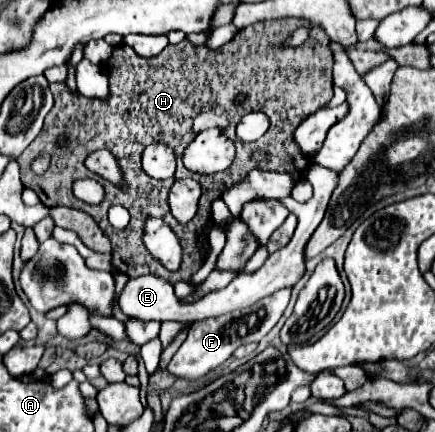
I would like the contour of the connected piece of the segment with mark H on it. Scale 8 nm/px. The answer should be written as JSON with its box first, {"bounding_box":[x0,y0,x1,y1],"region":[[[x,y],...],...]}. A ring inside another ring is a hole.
{"bounding_box":[17,17,333,283],"region":[[[287,17],[287,19],[271,19],[271,21],[259,21],[255,25],[249,25],[241,31],[237,31],[237,35],[227,43],[223,45],[221,49],[207,49],[207,47],[195,47],[191,45],[187,39],[181,41],[179,45],[167,45],[159,55],[155,57],[141,57],[137,55],[129,45],[125,43],[119,43],[115,45],[115,53],[111,53],[111,61],[107,61],[105,65],[105,73],[109,77],[109,95],[107,99],[103,101],[97,101],[97,99],[87,99],[83,95],[75,95],[67,89],[67,83],[63,85],[55,85],[51,83],[51,93],[55,97],[55,105],[53,109],[47,113],[45,117],[45,125],[41,129],[41,133],[37,135],[37,139],[23,151],[23,157],[17,159],[19,167],[21,167],[21,181],[25,187],[33,189],[41,203],[47,205],[47,207],[55,207],[55,205],[65,205],[65,207],[75,207],[75,209],[81,209],[85,213],[89,213],[97,223],[99,227],[103,229],[103,233],[109,237],[111,245],[113,245],[113,269],[119,271],[119,273],[125,273],[129,277],[139,277],[139,275],[147,275],[147,269],[151,275],[157,275],[169,283],[175,283],[175,281],[189,281],[191,275],[203,265],[203,257],[199,253],[199,247],[197,247],[197,237],[199,237],[199,231],[207,225],[207,219],[211,215],[211,201],[221,197],[223,191],[231,185],[235,185],[237,181],[243,179],[245,173],[249,173],[251,169],[255,167],[261,167],[265,171],[297,171],[299,177],[305,177],[307,173],[307,167],[309,167],[309,157],[301,153],[301,149],[295,145],[293,141],[293,131],[295,127],[307,117],[311,115],[313,111],[321,109],[331,97],[333,97],[333,83],[331,83],[331,67],[333,67],[333,53],[329,49],[329,37],[323,29],[319,29],[317,25],[311,29],[311,35],[307,39],[305,45],[301,47],[295,47],[295,49],[283,49],[281,43],[283,39],[287,39],[297,27],[301,25],[307,25],[307,19],[297,19],[297,17]],[[237,95],[247,95],[247,99],[243,103],[235,103],[235,97]],[[205,107],[231,107],[231,113],[229,113],[229,123],[231,123],[231,129],[241,121],[243,115],[251,113],[251,111],[265,111],[271,125],[267,129],[267,133],[253,141],[253,143],[245,143],[241,139],[237,139],[235,135],[235,129],[233,131],[227,131],[227,135],[235,141],[237,145],[237,155],[235,155],[235,161],[233,165],[227,169],[227,171],[221,171],[221,173],[215,173],[215,175],[197,175],[197,173],[191,173],[189,169],[183,167],[183,161],[181,161],[181,155],[183,155],[183,149],[189,145],[189,141],[195,139],[195,133],[193,133],[193,119],[203,113]],[[151,143],[165,143],[169,145],[173,151],[175,151],[175,157],[177,157],[177,171],[175,171],[175,179],[181,179],[181,177],[193,177],[199,181],[201,185],[201,199],[199,199],[199,209],[197,209],[197,215],[187,223],[187,225],[181,225],[179,221],[175,221],[175,217],[169,213],[169,203],[167,203],[167,193],[173,185],[173,179],[167,179],[167,181],[157,181],[157,179],[151,179],[145,175],[145,171],[141,169],[141,153],[147,145]],[[95,149],[109,149],[113,153],[115,159],[119,159],[119,167],[121,167],[121,173],[123,173],[123,187],[117,187],[113,185],[111,181],[99,177],[97,173],[91,173],[87,167],[85,167],[85,157],[95,151]],[[255,151],[265,151],[267,153],[267,159],[265,161],[253,161],[251,155]],[[37,153],[49,153],[51,155],[51,165],[49,169],[45,171],[45,175],[37,177],[35,173],[29,171],[29,165],[31,161],[37,157]],[[85,177],[91,177],[91,179],[97,179],[103,187],[105,187],[105,201],[101,205],[89,205],[89,203],[83,203],[79,199],[75,199],[75,195],[71,193],[71,185],[73,181],[77,179],[85,179]],[[111,205],[123,205],[125,209],[129,209],[131,213],[131,223],[125,227],[125,229],[113,229],[111,223],[107,221],[107,211]],[[153,215],[153,217],[161,217],[167,221],[167,225],[179,235],[181,239],[181,245],[183,245],[183,265],[177,273],[171,273],[167,271],[159,261],[155,261],[147,249],[143,247],[143,223],[145,219]]]}

